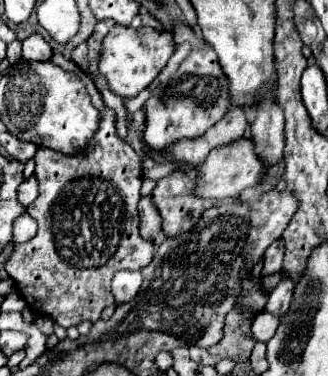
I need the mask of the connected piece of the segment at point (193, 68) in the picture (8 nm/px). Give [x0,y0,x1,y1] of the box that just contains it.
[145,23,231,149]

